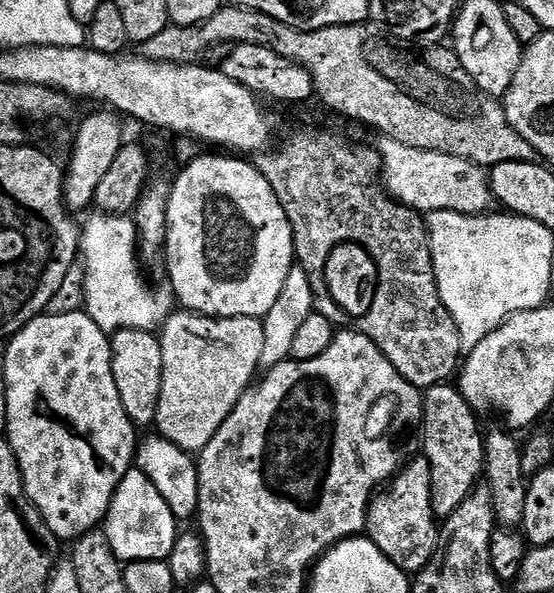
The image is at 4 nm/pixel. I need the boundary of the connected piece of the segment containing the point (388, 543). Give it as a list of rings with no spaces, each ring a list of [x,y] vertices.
[[[426,457],[412,458],[386,489],[376,493],[367,512],[366,533],[404,572],[421,571],[435,561],[441,549],[441,526],[431,503],[431,466]]]

